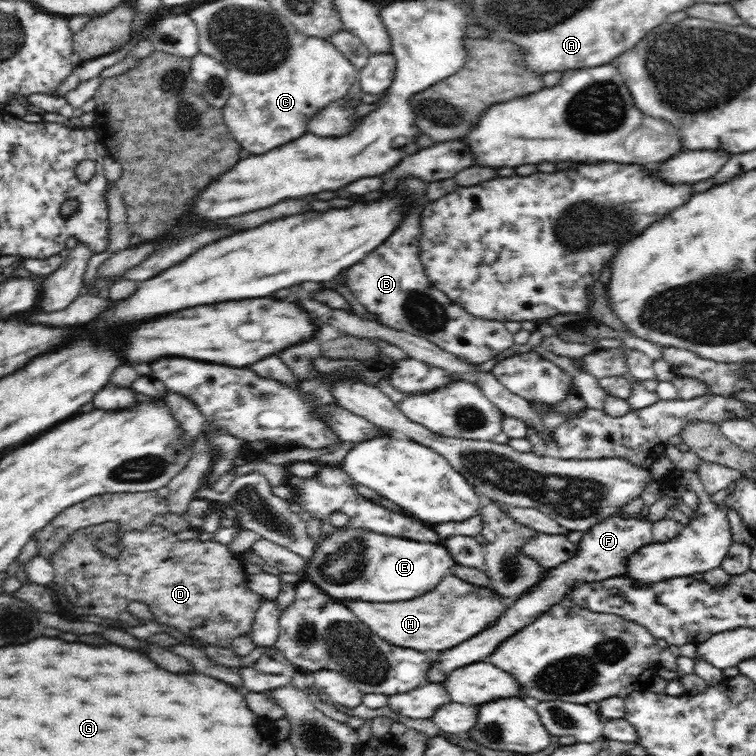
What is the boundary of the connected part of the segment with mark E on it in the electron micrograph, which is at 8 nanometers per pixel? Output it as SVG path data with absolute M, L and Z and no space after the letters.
M345 526L317 544L314 558L306 566L306 579L340 603L412 600L434 590L457 564L442 544L414 542Z

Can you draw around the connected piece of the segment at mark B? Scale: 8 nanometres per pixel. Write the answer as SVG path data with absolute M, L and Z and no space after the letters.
M410 175L398 179L394 187L384 192L387 198L403 200L404 218L382 244L358 263L345 268L340 276L344 286L356 296L364 310L374 316L372 320L382 326L425 338L446 352L466 357L474 364L486 362L514 344L514 333L505 327L505 322L483 320L470 314L430 282L420 259L423 213L430 202L426 197L426 188L427 181Z

